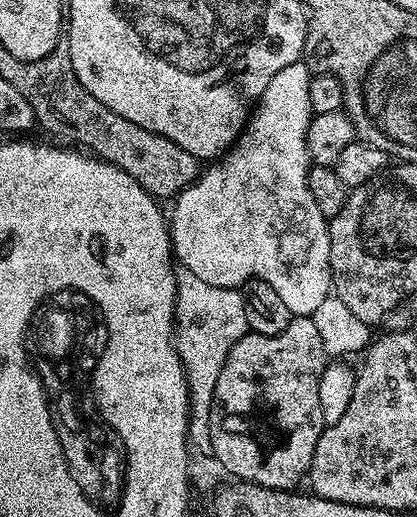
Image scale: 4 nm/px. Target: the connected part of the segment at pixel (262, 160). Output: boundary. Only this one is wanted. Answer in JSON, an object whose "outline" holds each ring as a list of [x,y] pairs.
{"outline":[[[301,61],[286,65],[271,79],[239,139],[223,158],[205,166],[196,180],[175,196],[172,215],[170,211],[172,254],[183,270],[194,273],[206,285],[219,287],[240,289],[249,279],[266,281],[293,317],[311,317],[333,290],[328,220],[318,209],[308,184],[308,127],[314,114],[310,101],[312,77],[307,62]]]}

